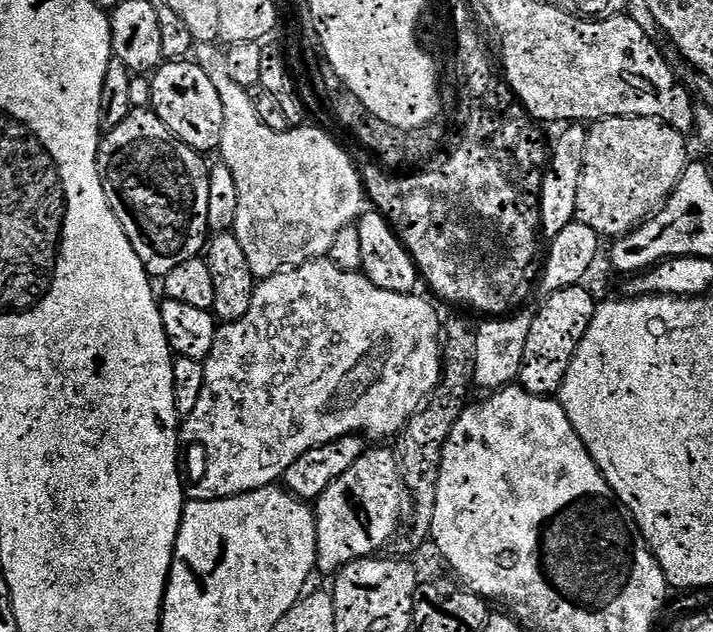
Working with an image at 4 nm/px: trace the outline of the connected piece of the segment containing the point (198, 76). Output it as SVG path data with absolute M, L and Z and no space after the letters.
M173 59L171 62L165 62L151 73L152 80L152 101L150 107L152 111L162 118L162 122L176 137L186 146L190 146L194 151L201 154L215 153L220 147L220 139L224 133L224 107L222 98L218 90L214 90L214 82L210 74L199 63L187 64L187 59Z

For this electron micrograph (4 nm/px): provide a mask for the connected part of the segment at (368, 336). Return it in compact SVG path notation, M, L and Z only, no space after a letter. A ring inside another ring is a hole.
M328 258L310 260L273 276L263 277L253 287L250 310L244 317L232 324L221 323L217 327L213 348L203 361L205 380L201 397L198 398L194 412L182 424L183 443L201 444L208 455L204 481L193 492L193 499L225 500L228 496L240 496L244 492L275 485L283 477L284 471L294 466L294 462L298 462L302 454L306 454L306 450L314 450L343 436L373 432L376 436L395 437L421 411L422 405L435 392L442 375L442 320L440 324L440 316L431 304L433 301L428 300L423 300L420 294L382 290L374 282L370 282L363 271L340 269Z

